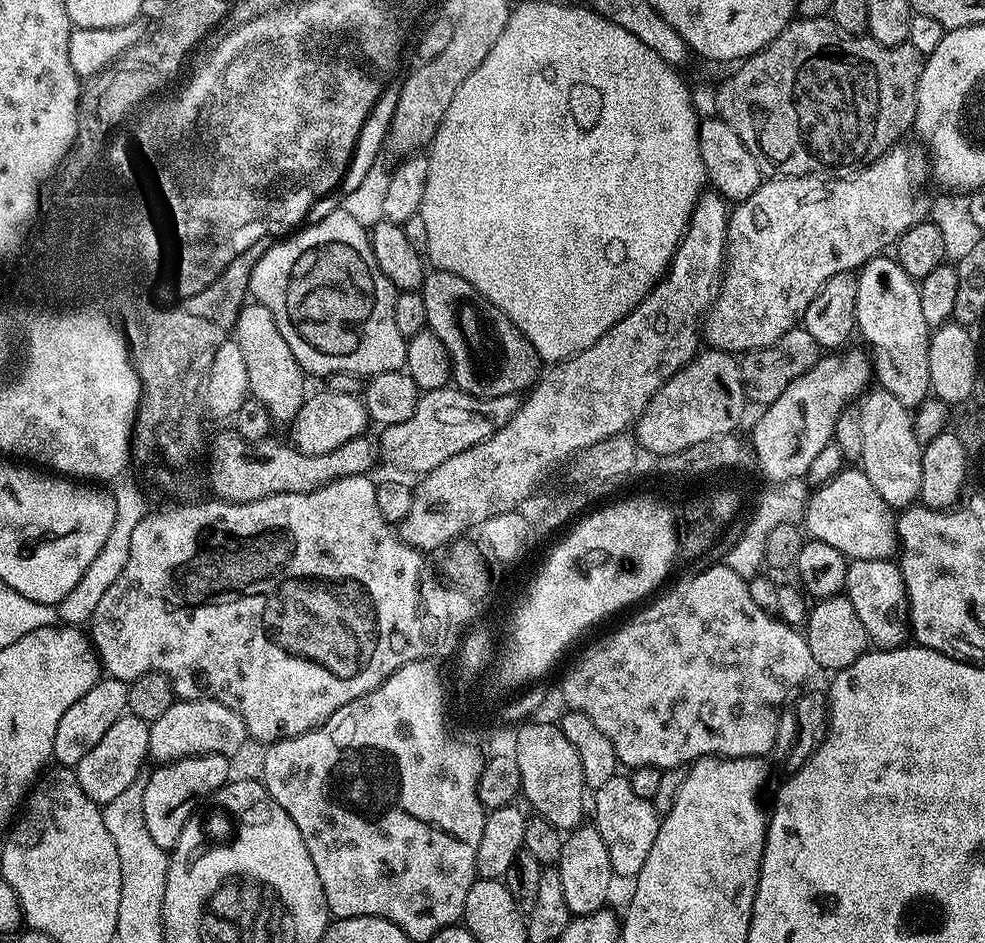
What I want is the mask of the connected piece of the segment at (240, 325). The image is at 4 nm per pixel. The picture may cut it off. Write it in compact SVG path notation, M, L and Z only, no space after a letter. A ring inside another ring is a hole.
M245 303L238 314L234 338L242 349L242 358L246 361L249 393L260 400L262 406L266 406L266 410L270 410L273 421L295 420L298 410L306 399L306 391L304 392L306 373L298 366L290 346L286 346L286 338L282 338L282 330L278 330L274 314L270 314L270 310L266 310L266 306L261 304Z

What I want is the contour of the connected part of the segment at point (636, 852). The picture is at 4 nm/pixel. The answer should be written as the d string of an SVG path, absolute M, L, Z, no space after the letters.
M617 774L610 778L601 788L595 789L596 801L591 801L590 808L596 811L594 823L598 834L602 834L602 842L606 842L606 854L610 854L610 866L617 877L634 878L646 866L646 858L650 858L650 846L654 846L654 838L658 838L662 817L656 812L656 805L646 798L638 798L634 794L634 786L627 775Z

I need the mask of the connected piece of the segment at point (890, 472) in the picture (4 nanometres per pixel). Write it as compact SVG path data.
M883 390L875 391L869 391L858 404L860 429L862 430L862 446L858 459L861 460L859 463L862 465L866 478L870 478L870 486L874 486L874 490L878 490L880 497L891 508L903 510L909 507L920 494L922 446L914 438L913 413L909 408L902 406L902 402L898 402L898 398L894 398L894 394Z

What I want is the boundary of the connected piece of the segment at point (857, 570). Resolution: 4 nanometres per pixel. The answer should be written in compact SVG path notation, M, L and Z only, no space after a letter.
M891 559L851 561L844 592L850 606L854 606L854 614L858 614L862 626L866 626L869 641L877 649L899 648L909 639L908 595L904 590L899 563Z

